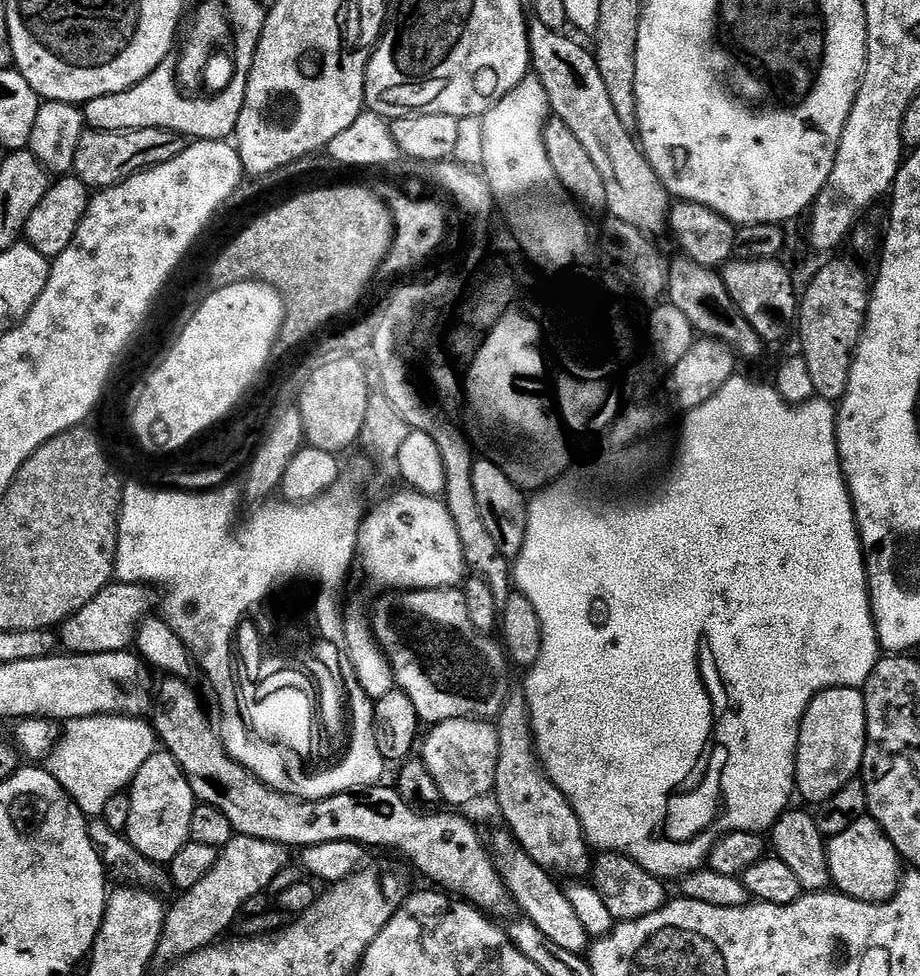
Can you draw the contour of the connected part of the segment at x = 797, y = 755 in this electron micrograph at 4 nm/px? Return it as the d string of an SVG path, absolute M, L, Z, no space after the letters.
M845 686L843 688L826 688L823 692L819 692L810 702L810 706L806 710L806 714L800 723L800 737L794 746L794 788L797 793L801 792L808 800L820 800L826 802L836 792L849 787L852 775L861 771L861 764L863 762L863 754L865 745L868 743L868 716L864 713L864 694L859 687Z

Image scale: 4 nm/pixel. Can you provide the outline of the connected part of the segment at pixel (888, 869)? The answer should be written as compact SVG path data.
M868 814L853 819L826 844L831 887L843 896L864 900L868 904L889 900L901 886L901 857L887 840L879 822Z

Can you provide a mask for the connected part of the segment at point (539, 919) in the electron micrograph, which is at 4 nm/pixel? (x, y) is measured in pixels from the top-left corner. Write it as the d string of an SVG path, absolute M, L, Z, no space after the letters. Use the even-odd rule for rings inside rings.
M503 831L493 834L492 844L490 840L490 852L494 857L496 870L504 882L507 895L516 899L517 906L524 911L521 913L527 920L534 922L534 926L538 926L542 934L546 934L550 943L558 948L564 948L567 952L580 950L586 939L586 933L578 914L574 914L574 906L568 901L567 891L552 881L553 873L549 869L538 866L538 862L534 862L534 858L526 854L526 850L517 842L511 831Z

